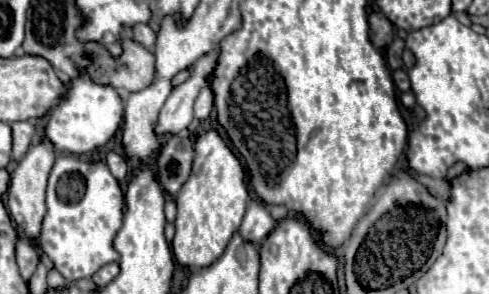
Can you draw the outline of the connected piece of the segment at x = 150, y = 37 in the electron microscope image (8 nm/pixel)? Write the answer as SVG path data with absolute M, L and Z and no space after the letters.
M137 24L137 28L133 28L133 36L145 48L153 48L155 46L155 32L147 24Z

